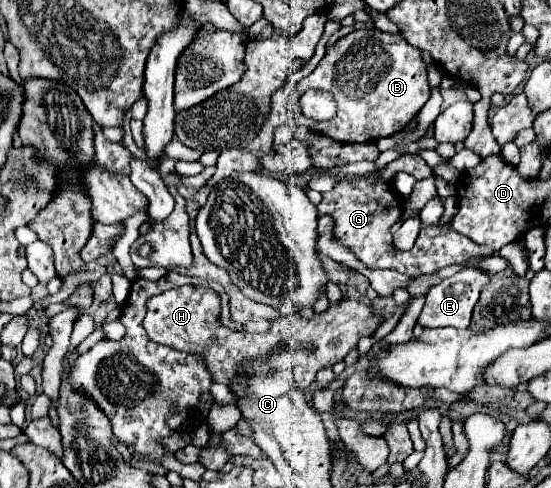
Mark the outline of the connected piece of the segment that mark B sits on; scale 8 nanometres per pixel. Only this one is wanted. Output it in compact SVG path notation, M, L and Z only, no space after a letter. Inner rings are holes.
M363 29L353 31L345 37L341 37L335 45L331 45L325 53L325 57L319 61L319 65L303 77L297 85L299 93L305 93L307 89L321 89L333 93L337 101L337 115L329 121L315 121L303 115L299 107L293 107L293 117L297 125L307 125L309 129L331 137L333 141L349 141L349 143L365 143L375 141L381 137L389 137L397 131L401 131L425 105L429 99L429 81L426 65L417 47L411 47L401 35L383 33L379 29Z

